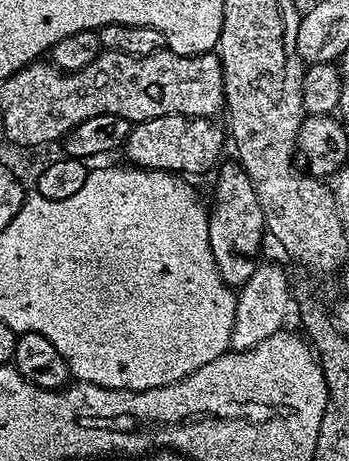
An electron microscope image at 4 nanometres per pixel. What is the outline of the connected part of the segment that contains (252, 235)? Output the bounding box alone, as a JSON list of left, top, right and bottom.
[208,162,267,290]

